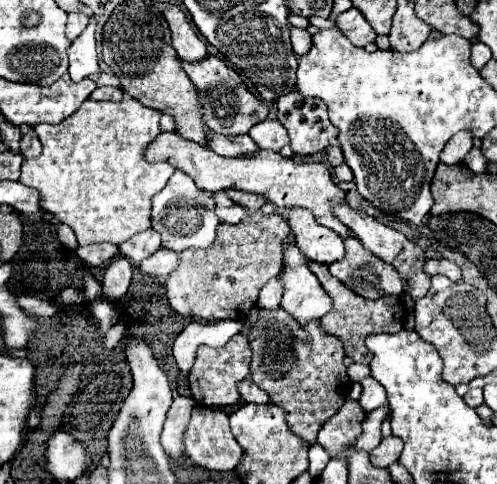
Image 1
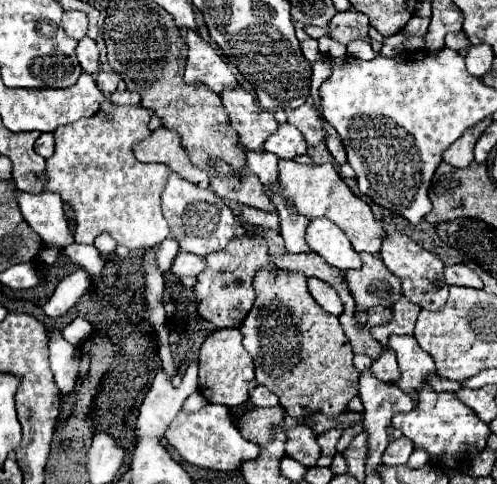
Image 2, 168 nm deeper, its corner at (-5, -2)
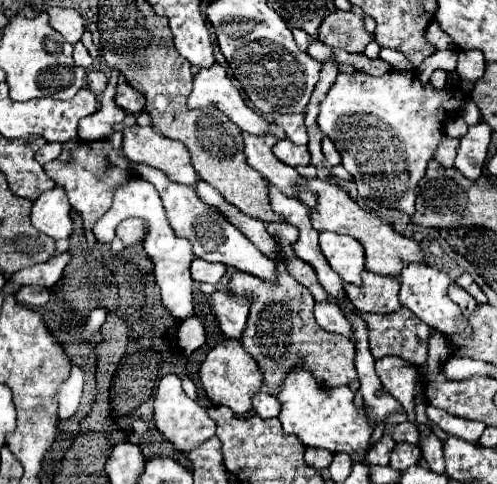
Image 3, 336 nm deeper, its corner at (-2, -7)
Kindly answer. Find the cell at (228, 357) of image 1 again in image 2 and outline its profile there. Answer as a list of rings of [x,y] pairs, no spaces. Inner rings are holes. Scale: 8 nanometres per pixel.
[[[225,328],[213,332],[199,350],[199,392],[211,404],[223,404],[227,408],[241,406],[249,400],[249,390],[257,386],[253,374],[253,360],[243,348],[243,334],[237,328]]]

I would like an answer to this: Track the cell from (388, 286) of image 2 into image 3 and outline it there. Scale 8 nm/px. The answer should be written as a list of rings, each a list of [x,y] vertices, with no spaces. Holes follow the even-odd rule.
[[[370,271],[362,273],[364,285],[356,287],[346,283],[344,291],[358,311],[366,313],[394,313],[402,305],[398,301],[400,281],[394,277],[382,277]]]

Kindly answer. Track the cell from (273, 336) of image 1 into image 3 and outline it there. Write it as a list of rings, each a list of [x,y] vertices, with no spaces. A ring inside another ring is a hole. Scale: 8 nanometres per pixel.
[[[234,271],[228,281],[228,291],[250,299],[250,317],[242,337],[242,345],[260,365],[270,395],[278,393],[286,371],[298,365],[304,365],[316,379],[328,381],[330,387],[340,387],[356,379],[354,343],[350,343],[350,339],[342,335],[328,333],[318,327],[314,319],[314,297],[310,295],[310,291],[306,291],[306,287],[294,281],[288,271],[278,271],[278,283],[268,283],[256,279],[254,275]]]

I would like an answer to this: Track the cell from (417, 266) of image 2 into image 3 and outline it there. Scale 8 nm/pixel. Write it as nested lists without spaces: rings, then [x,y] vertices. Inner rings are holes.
[[[406,263],[402,269],[402,275],[400,275],[400,283],[402,283],[400,303],[404,307],[408,307],[416,317],[420,317],[426,325],[430,325],[432,329],[438,329],[446,337],[472,335],[470,323],[464,319],[460,307],[454,301],[450,301],[450,297],[448,297],[448,285],[452,283],[452,279],[446,273],[442,273],[430,265],[424,265],[424,263]]]

